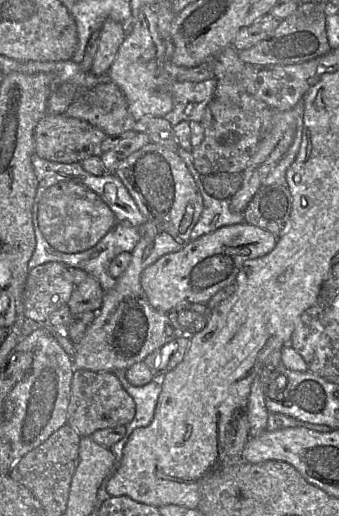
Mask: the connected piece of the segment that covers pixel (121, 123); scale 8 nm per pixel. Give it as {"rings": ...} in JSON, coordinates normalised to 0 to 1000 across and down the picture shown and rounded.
{"rings":[[[209,198],[192,223],[248,233],[307,254],[316,264],[386,254],[401,238],[375,207],[342,209],[316,217],[292,207]]]}

